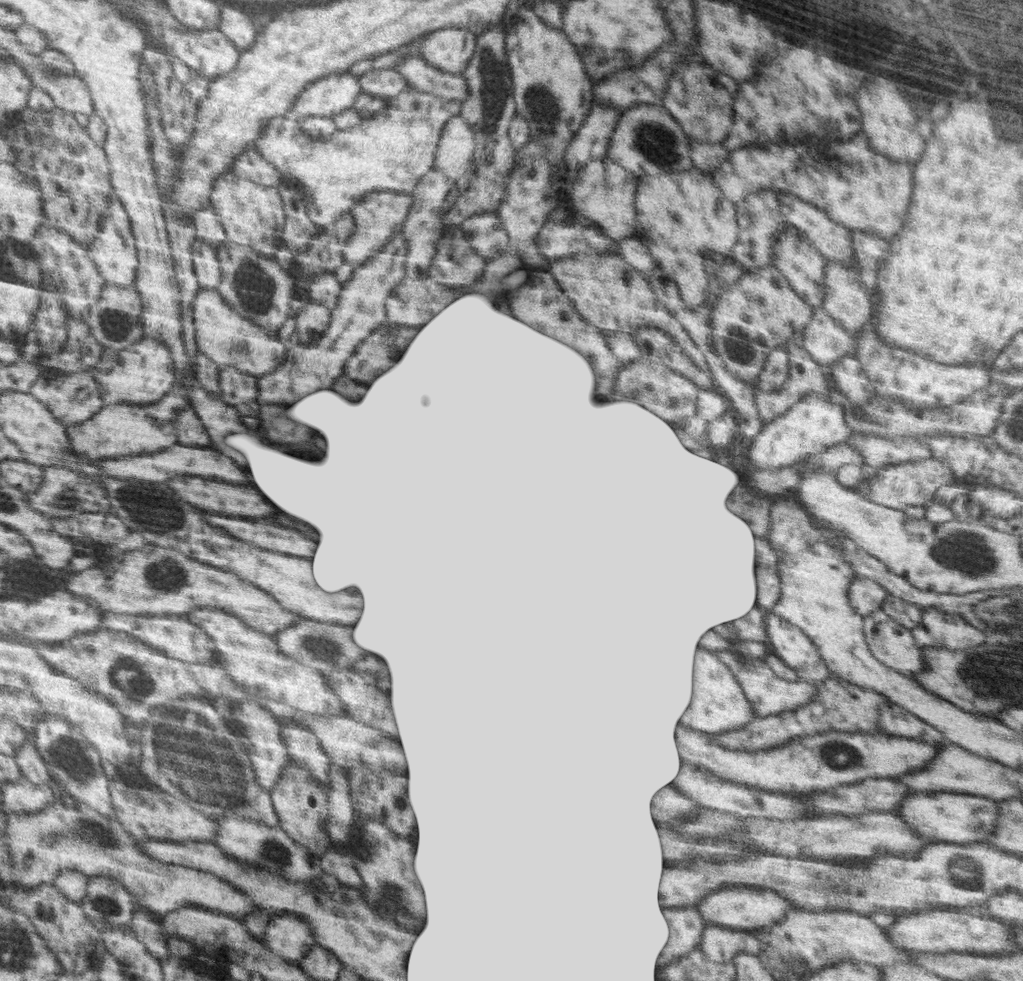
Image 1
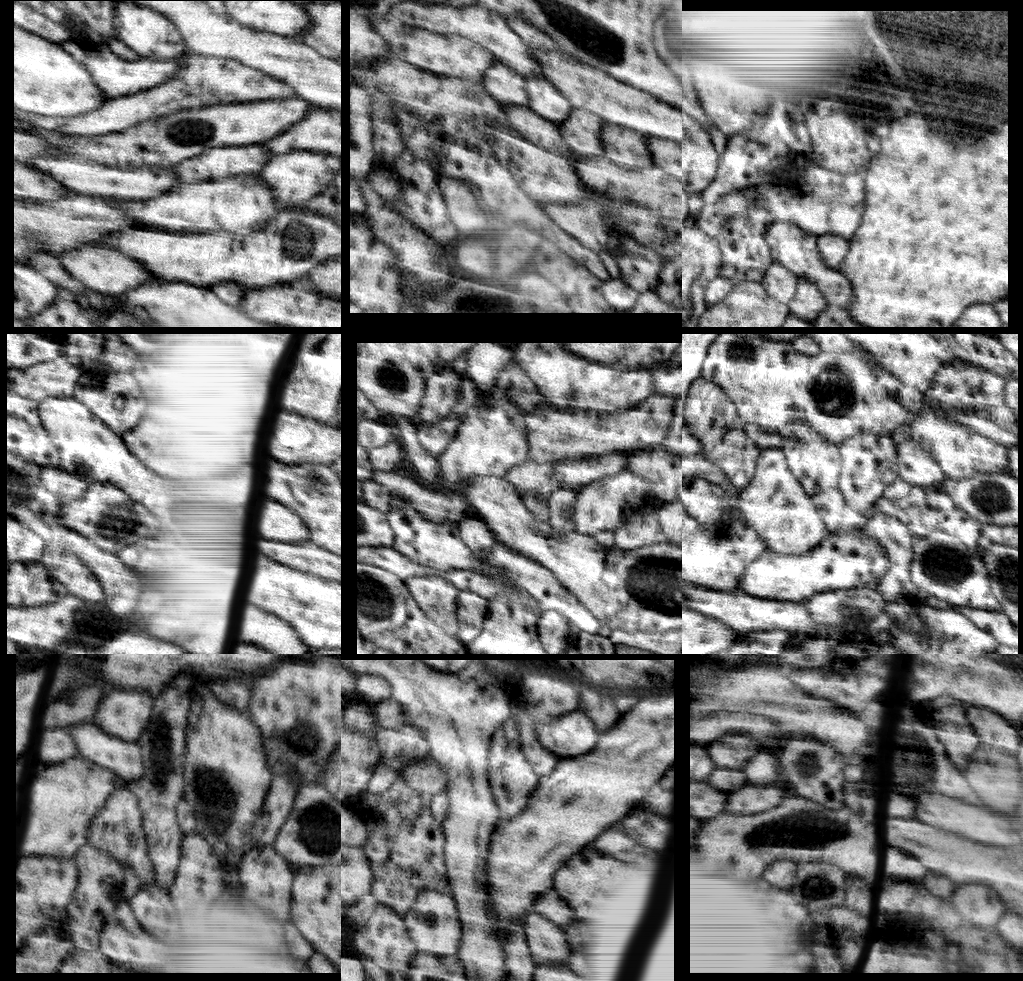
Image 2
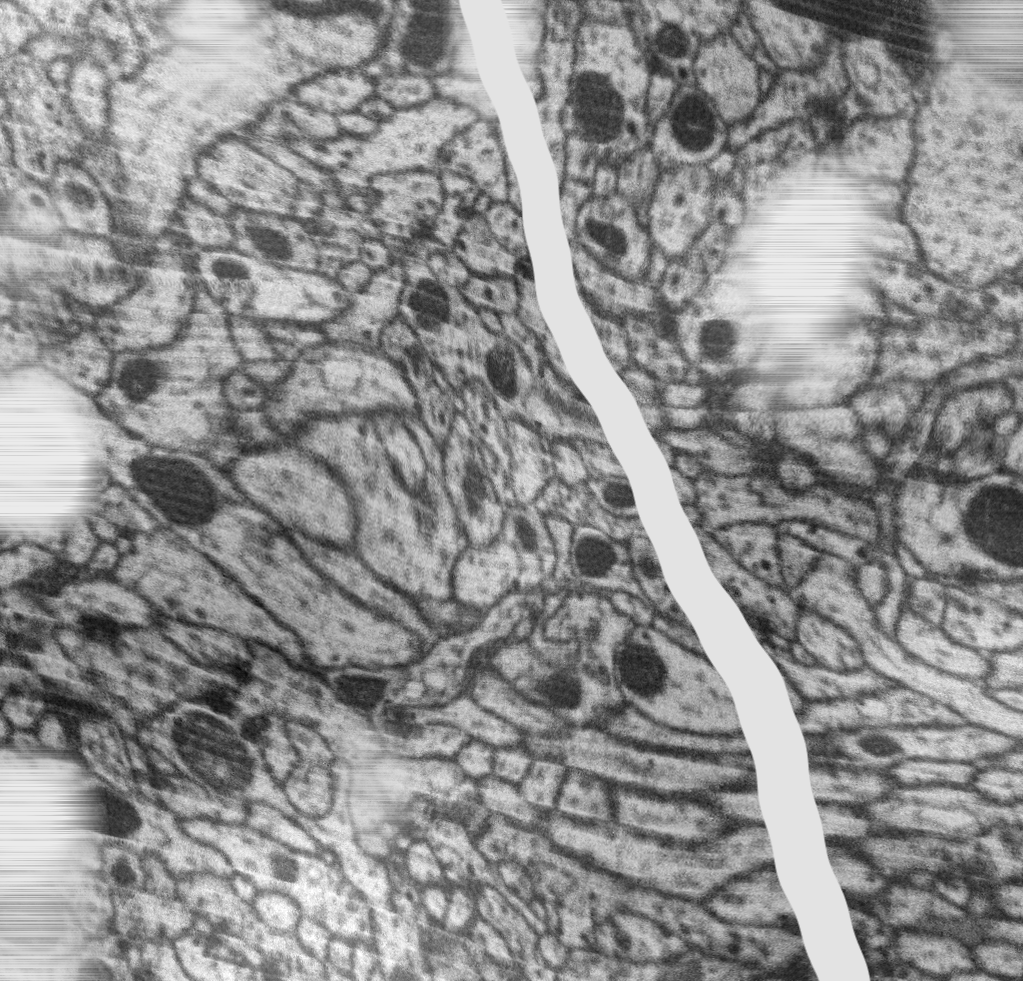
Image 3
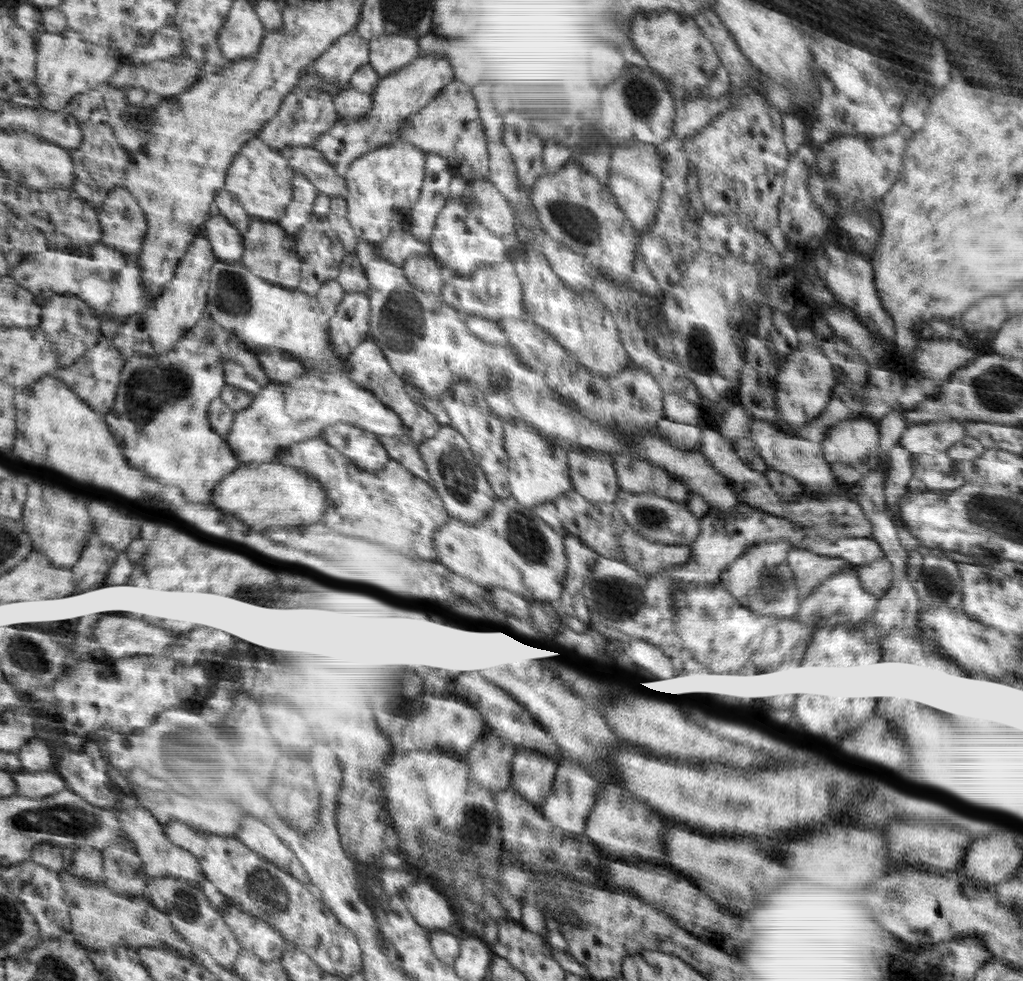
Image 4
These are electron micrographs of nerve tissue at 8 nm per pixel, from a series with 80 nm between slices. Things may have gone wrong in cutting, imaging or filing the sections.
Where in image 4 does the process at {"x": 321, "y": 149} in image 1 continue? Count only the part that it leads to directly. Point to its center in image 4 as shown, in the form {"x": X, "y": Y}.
{"x": 399, "y": 95}

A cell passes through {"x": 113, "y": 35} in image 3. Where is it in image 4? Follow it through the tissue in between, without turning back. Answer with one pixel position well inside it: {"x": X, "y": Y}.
{"x": 168, "y": 44}

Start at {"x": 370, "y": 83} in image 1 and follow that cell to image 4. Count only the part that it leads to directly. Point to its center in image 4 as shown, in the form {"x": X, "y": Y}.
{"x": 387, "y": 54}

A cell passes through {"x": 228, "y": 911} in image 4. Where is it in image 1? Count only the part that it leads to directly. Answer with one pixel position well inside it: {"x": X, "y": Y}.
{"x": 290, "y": 938}

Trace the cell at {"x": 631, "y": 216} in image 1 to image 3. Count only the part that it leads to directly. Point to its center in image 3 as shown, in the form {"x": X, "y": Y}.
{"x": 637, "y": 174}

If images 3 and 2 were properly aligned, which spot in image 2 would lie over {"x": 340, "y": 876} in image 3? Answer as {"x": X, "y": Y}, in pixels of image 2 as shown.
{"x": 355, "y": 227}

